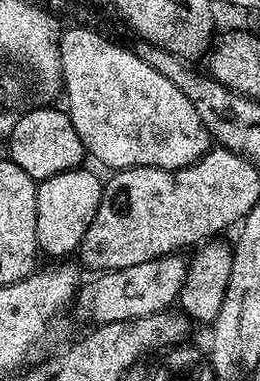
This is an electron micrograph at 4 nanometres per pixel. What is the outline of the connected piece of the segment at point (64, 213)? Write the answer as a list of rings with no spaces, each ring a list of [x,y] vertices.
[[[75,169],[56,173],[56,177],[48,177],[38,183],[36,193],[36,241],[38,250],[43,256],[62,255],[58,257],[70,257],[81,248],[84,237],[88,233],[88,225],[92,225],[92,217],[96,217],[96,209],[100,209],[100,197],[102,196],[103,180],[97,179],[87,169]]]

